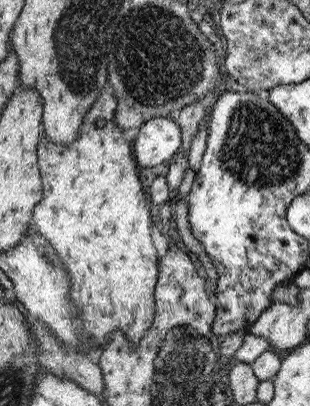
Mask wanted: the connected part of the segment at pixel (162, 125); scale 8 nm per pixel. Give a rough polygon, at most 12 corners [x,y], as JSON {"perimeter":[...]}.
{"perimeter":[[170,116],[145,121],[132,146],[135,163],[154,167],[180,147]]}

